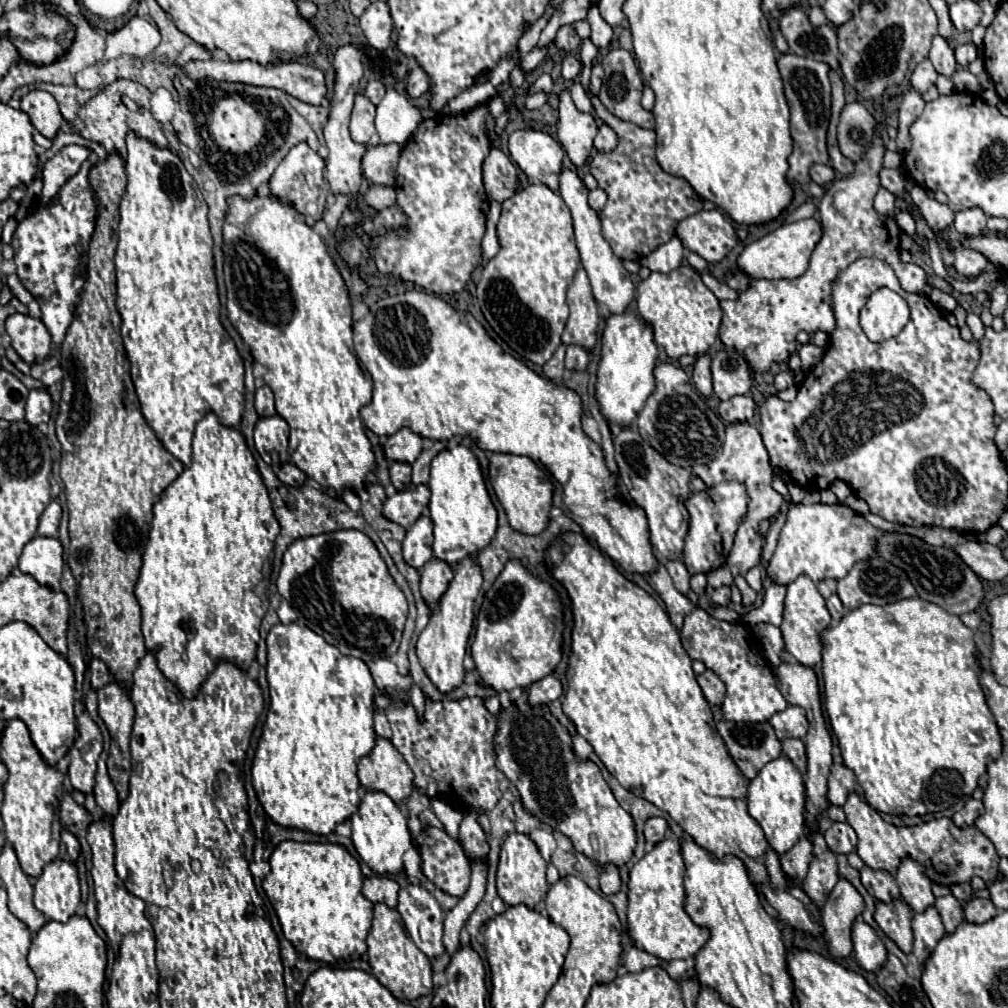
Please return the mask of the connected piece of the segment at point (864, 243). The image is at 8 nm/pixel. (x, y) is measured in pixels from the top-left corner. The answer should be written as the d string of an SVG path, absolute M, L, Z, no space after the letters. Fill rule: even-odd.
M877 125L877 137L873 147L865 157L855 165L855 173L845 179L835 179L821 199L819 219L823 225L823 237L819 239L811 263L801 277L795 279L753 279L751 287L739 293L737 301L721 301L723 321L721 321L721 341L729 347L735 347L745 355L749 365L757 371L767 371L773 361L785 363L797 349L795 335L799 331L815 333L825 331L831 335L835 331L835 313L831 307L831 287L837 275L847 269L853 261L861 257L873 257L887 261L895 271L899 283L905 291L929 295L931 285L927 283L925 271L919 265L903 263L899 259L899 227L895 219L879 215L873 209L873 197L879 189L877 173L883 167L883 143L881 143L883 125Z

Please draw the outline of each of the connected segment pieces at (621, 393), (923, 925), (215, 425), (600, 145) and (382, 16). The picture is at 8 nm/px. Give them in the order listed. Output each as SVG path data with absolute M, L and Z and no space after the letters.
M631 313L611 315L611 319L607 319L601 343L601 363L597 369L595 385L597 403L609 423L629 427L643 409L647 397L655 391L653 369L657 363L657 345L653 341L651 327L647 327L639 317Z
M927 907L925 911L913 915L913 935L915 935L913 953L917 955L919 961L921 957L925 957L925 953L929 953L929 949L933 949L933 945L937 945L941 933L945 933L945 927L935 907Z
M207 413L205 419L201 419L195 427L195 435L193 435L193 459L191 459L191 467L185 469L163 493L161 499L155 503L153 507L153 525L151 525L151 533L149 533L149 541L143 553L143 569L139 575L139 581L135 585L135 597L137 603L141 607L143 613L143 637L145 637L145 647L147 651L155 651L157 657L157 667L161 669L161 673L183 693L183 697L195 697L201 683L213 673L213 669L221 663L221 661L229 661L233 665L237 665L239 669L247 671L251 661L255 659L257 653L257 641L259 641L259 625L261 619L267 611L267 603L261 601L255 593L257 583L263 579L263 565L265 561L271 559L273 555L273 545L275 545L275 537L279 533L279 525L277 519L273 515L273 507L269 501L269 493L261 481L261 475L257 473L257 463L241 435L239 429L233 427L225 427L219 417L215 413Z
M601 125L599 131L597 131L597 137L595 137L595 149L609 153L615 147L617 147L617 135L615 135L615 131L609 125Z
M385 1L371 3L361 17L361 29L367 37L367 43L373 49L385 51L389 47L393 33L393 19L389 15L389 5Z

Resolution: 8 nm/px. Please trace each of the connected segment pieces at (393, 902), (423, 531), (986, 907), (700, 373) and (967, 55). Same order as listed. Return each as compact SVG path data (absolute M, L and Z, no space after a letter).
M367 877L363 883L363 895L373 903L385 903L389 907L397 907L399 883L391 877Z
M423 513L409 529L407 535L403 539L403 557L405 561L415 567L421 569L425 565L425 561L429 561L429 557L433 557L433 521L427 513Z
M973 897L967 903L967 907L965 907L965 919L973 921L973 923L985 923L985 921L989 921L995 915L997 915L997 909L995 909L995 905L993 905L991 899Z
M701 355L695 361L695 369L693 369L693 383L697 387L697 391L705 397L711 397L713 387L711 387L711 357L709 355Z
M965 43L965 45L957 45L955 47L955 59L961 67L967 67L969 63L973 63L977 59L977 47L973 43Z

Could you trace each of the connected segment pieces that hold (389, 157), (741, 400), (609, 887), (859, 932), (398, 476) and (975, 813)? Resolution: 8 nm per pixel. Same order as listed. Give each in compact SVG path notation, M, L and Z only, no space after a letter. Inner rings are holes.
M371 145L363 155L363 175L369 183L395 185L395 169L403 145Z
M737 395L719 403L719 415L725 423L751 421L755 411L755 401L749 395Z
M607 865L607 867L601 867L601 891L605 895L611 895L611 893L617 893L621 889L621 877L619 877L619 869L613 867L613 865Z
M861 919L853 925L853 945L855 945L855 959L861 969L875 973L887 961L887 947L877 937L877 933Z
M393 463L391 465L391 483L397 491L411 487L411 465L409 463Z
M971 799L971 801L967 801L967 805L965 805L961 811L957 811L957 813L953 815L953 821L955 821L957 827L967 827L967 825L971 825L983 811L985 811L985 809L983 809L983 803Z

